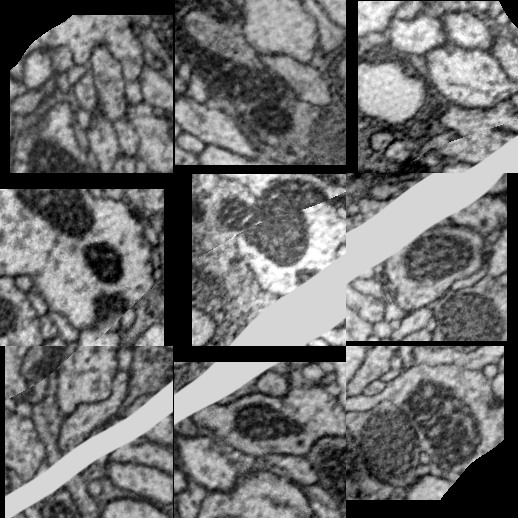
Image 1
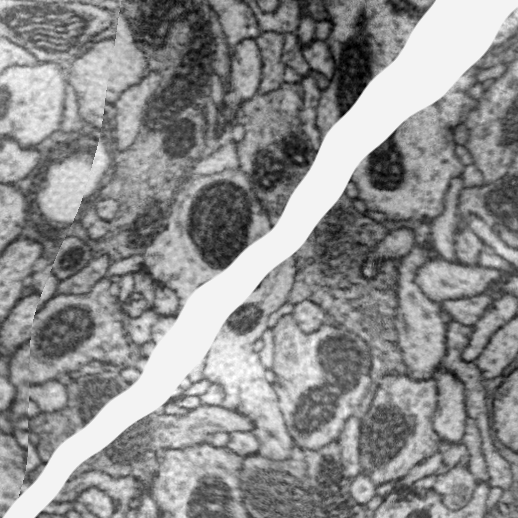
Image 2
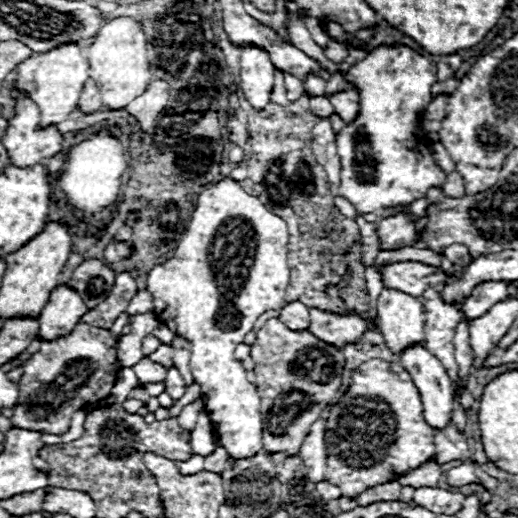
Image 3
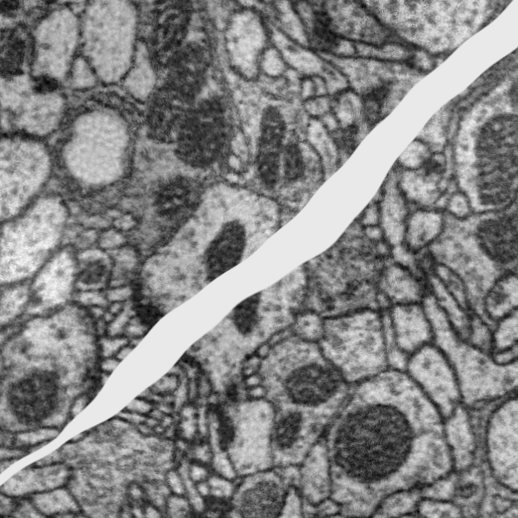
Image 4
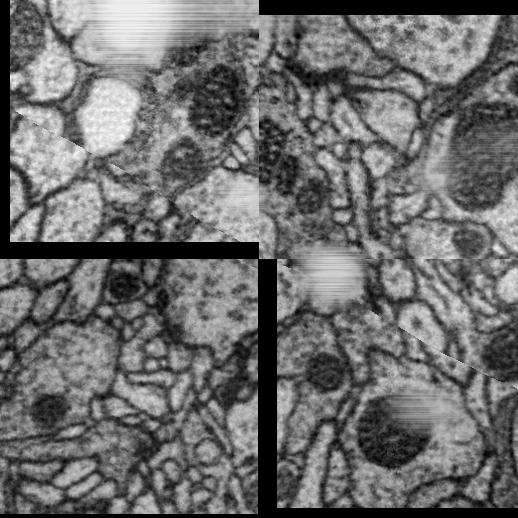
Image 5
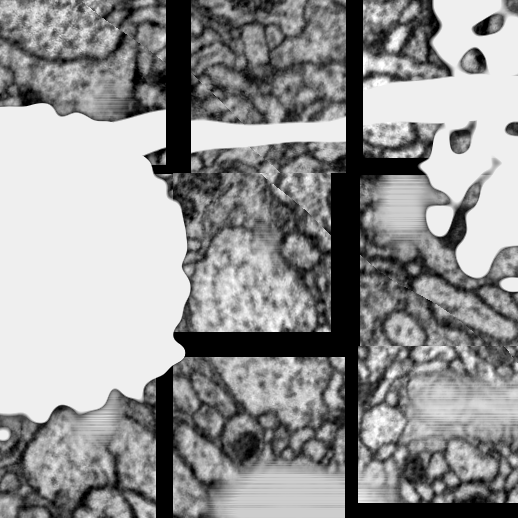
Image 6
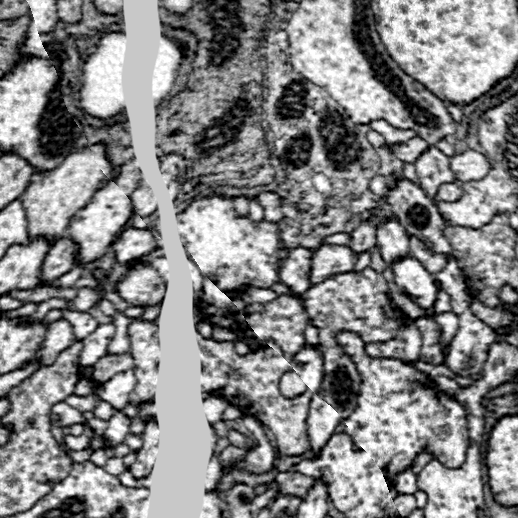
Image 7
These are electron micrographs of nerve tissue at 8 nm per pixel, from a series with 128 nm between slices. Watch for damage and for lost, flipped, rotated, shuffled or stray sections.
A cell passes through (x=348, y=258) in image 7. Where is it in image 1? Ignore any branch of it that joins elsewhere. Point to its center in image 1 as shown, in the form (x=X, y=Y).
(x=88, y=417)

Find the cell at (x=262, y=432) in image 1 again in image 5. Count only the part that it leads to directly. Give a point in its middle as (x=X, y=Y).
(x=309, y=350)

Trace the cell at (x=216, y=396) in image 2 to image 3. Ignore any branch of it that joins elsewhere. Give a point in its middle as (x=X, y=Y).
(x=189, y=417)

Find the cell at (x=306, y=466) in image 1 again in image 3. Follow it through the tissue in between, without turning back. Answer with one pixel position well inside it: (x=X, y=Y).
(x=313, y=454)

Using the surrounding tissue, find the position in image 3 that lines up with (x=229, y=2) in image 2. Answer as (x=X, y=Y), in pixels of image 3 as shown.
(x=235, y=25)

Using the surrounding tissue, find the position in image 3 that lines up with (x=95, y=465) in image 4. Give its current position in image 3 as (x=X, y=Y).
(x=92, y=461)

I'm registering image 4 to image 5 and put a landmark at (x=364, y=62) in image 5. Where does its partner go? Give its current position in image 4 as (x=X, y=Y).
(x=368, y=45)

